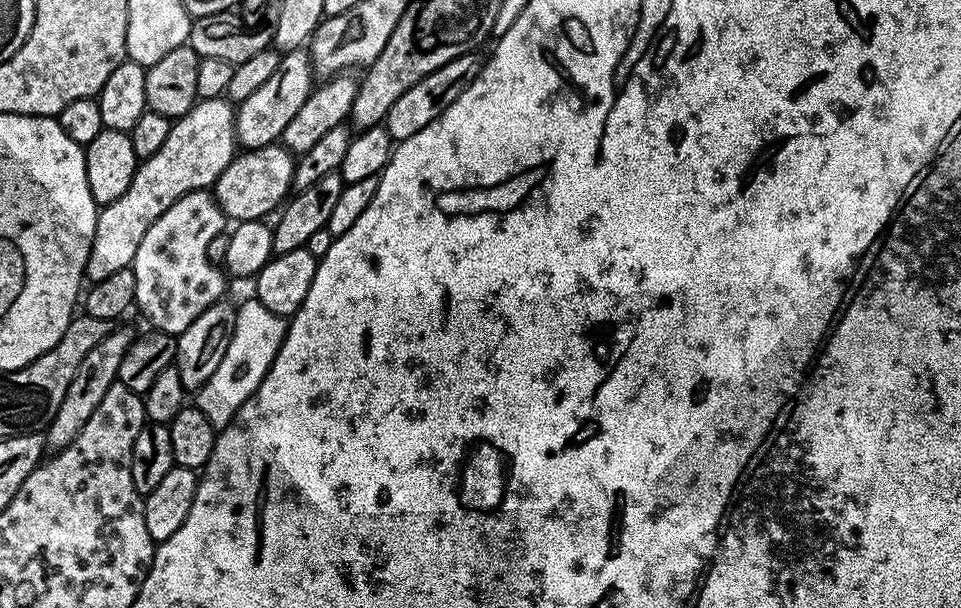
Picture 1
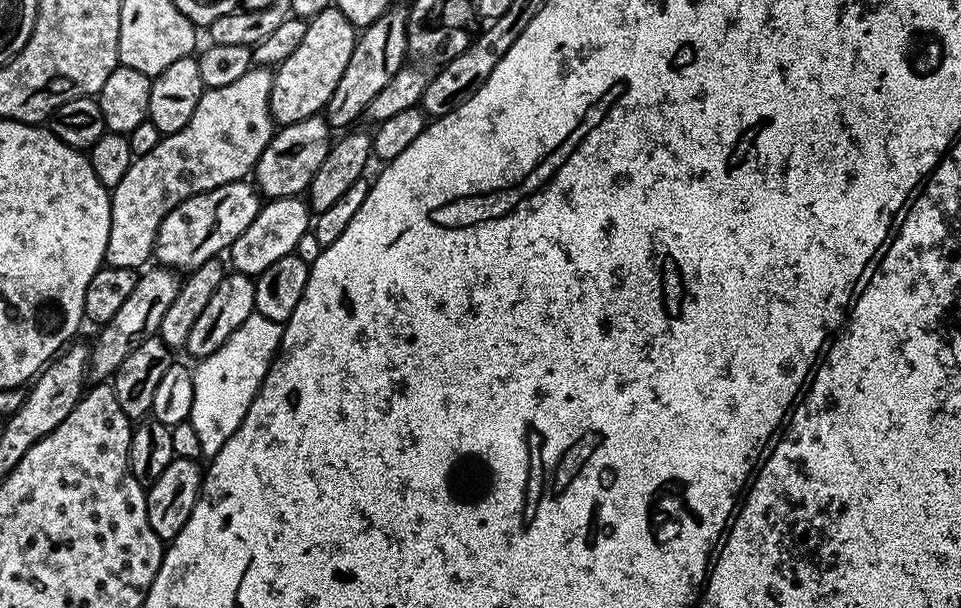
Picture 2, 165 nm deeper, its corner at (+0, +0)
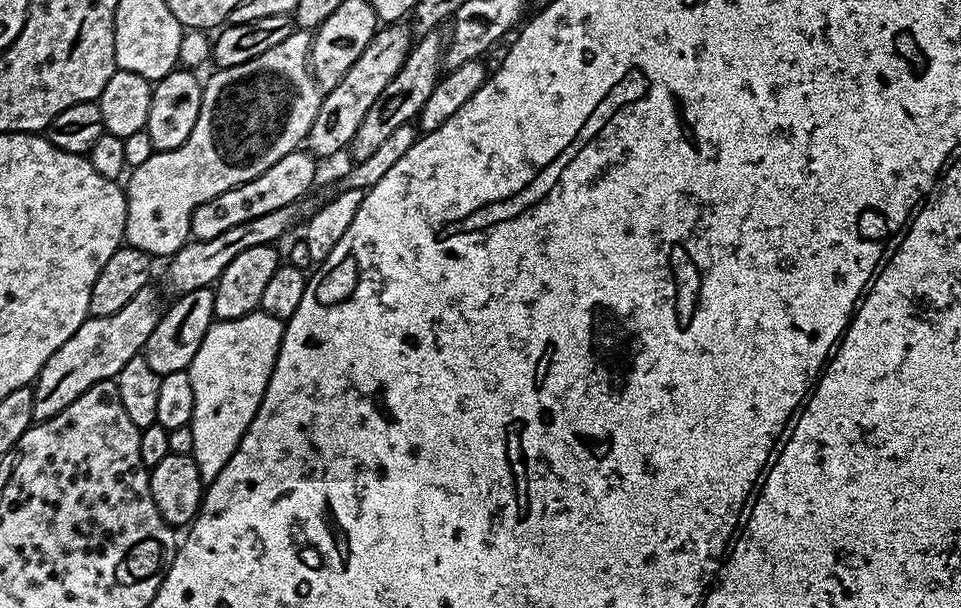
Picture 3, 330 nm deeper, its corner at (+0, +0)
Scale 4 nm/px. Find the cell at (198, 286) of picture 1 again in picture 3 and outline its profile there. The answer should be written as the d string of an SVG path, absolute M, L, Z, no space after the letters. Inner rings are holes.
M297 150L286 154L286 158L278 158L270 170L258 174L241 188L226 190L226 194L218 194L218 198L210 198L192 215L192 236L197 240L218 238L218 234L226 234L230 226L239 226L241 222L250 222L250 218L262 218L262 214L270 214L270 210L282 210L282 206L290 206L299 201L303 192L312 188L316 180L317 157L307 150Z

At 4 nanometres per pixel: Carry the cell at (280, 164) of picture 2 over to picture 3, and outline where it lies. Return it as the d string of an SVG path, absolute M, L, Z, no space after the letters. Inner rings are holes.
M397 22L381 27L376 37L366 46L366 50L362 50L358 62L354 62L354 66L346 70L342 82L338 82L334 90L323 93L314 126L308 131L306 141L307 151L313 156L336 156L343 148L345 151L351 145L358 126L362 124L362 118L366 118L366 110L374 106L382 90L386 90L386 86L394 78L394 74L398 74L398 70L404 65L404 59L408 57L414 36L411 31L408 33L404 26Z

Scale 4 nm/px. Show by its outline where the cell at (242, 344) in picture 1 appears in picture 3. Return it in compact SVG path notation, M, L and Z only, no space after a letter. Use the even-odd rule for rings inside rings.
M255 310L233 320L217 319L206 338L202 338L202 346L198 346L187 374L194 386L192 456L204 481L218 478L256 416L283 337L284 324L278 318Z

